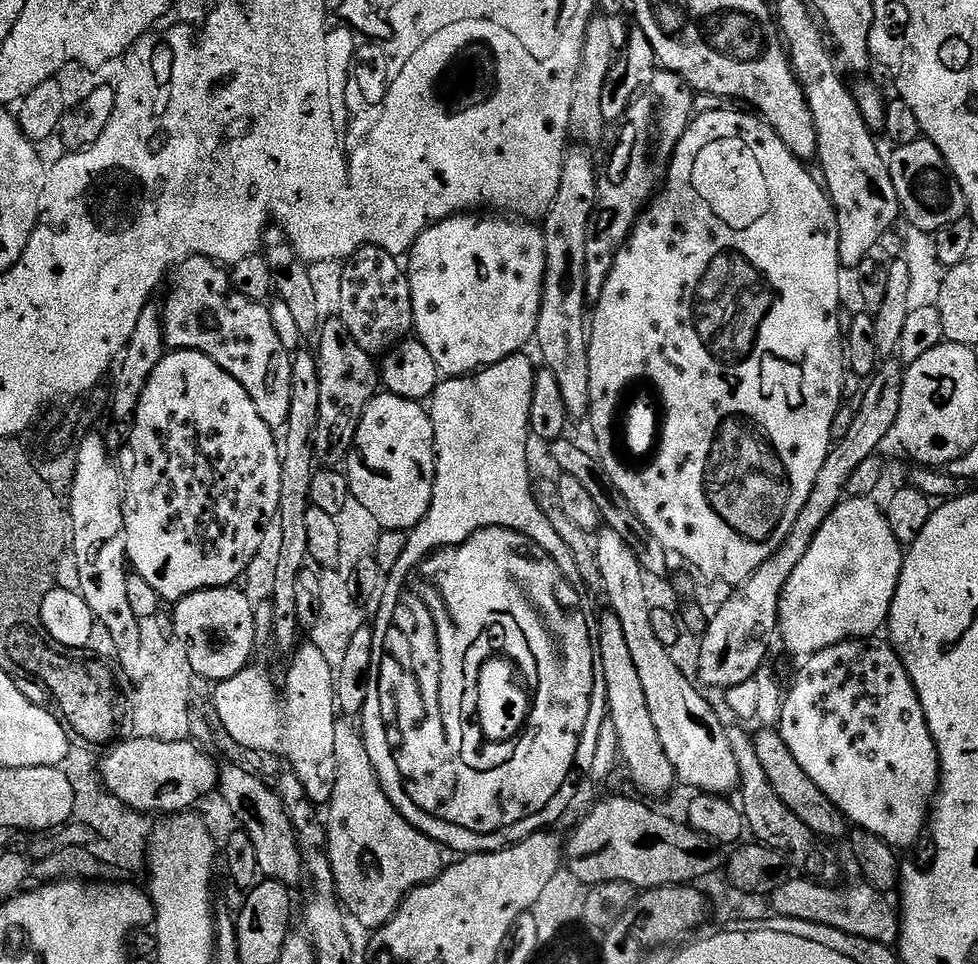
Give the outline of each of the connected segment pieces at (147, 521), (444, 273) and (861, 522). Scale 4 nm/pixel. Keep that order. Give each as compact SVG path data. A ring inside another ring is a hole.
M169 351L155 366L146 382L145 392L137 406L132 432L128 434L126 443L118 454L118 466L121 470L124 490L124 551L126 560L154 588L164 602L175 602L186 598L191 592L201 592L207 588L227 588L235 585L245 575L251 560L265 547L264 531L268 523L275 521L280 514L282 498L282 448L276 445L277 433L266 422L262 422L262 414L258 414L258 406L246 394L243 386L235 380L222 366L218 366L206 354L201 352Z
M461 214L452 216L449 220L440 220L434 226L430 226L416 239L410 255L406 260L408 285L412 295L412 323L415 335L430 350L430 358L440 367L441 373L448 378L471 376L482 368L489 368L498 362L502 362L507 356L515 356L536 335L540 307L542 306L542 294L544 293L544 275L546 274L546 242L543 231L532 222L512 222L507 224L507 219L496 214Z
M845 499L820 527L806 558L798 562L780 596L778 636L799 658L847 640L872 638L888 623L906 555L876 500Z

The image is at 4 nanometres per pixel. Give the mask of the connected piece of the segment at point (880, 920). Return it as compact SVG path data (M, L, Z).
M792 878L781 888L775 888L770 894L772 908L777 917L786 919L805 920L808 923L821 924L824 927L837 928L840 932L845 932L848 936L857 936L863 940L874 940L877 944L892 946L900 939L900 918L897 909L894 907L885 893L874 890L867 882L859 882L853 888L836 888L840 886L830 886L834 888L823 888L823 883L812 878Z

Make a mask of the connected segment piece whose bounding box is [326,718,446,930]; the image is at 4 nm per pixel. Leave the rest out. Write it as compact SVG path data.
M337 719L334 730L334 762L336 777L334 778L334 794L326 805L326 851L330 858L332 873L336 879L336 894L347 915L352 916L367 930L379 930L391 920L400 909L405 896L422 884L430 884L446 867L445 853L441 845L422 834L408 819L390 802L390 798L382 790L378 774L374 770L374 762L370 762L370 753L366 751L361 729L356 728L351 719Z

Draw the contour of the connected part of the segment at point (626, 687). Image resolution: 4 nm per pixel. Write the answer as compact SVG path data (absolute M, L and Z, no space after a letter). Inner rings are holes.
M611 610L599 617L600 637L595 647L598 653L598 672L604 678L603 695L606 697L606 708L618 734L620 747L619 759L623 767L628 767L628 776L632 784L640 792L648 796L664 796L672 787L677 787L676 771L670 766L670 758L666 758L666 750L662 750L662 742L658 738L658 730L654 730L654 718L650 718L650 710L646 706L646 693L642 691L642 681L638 678L638 666L634 666L634 657L626 646L626 633L622 630L622 622Z

